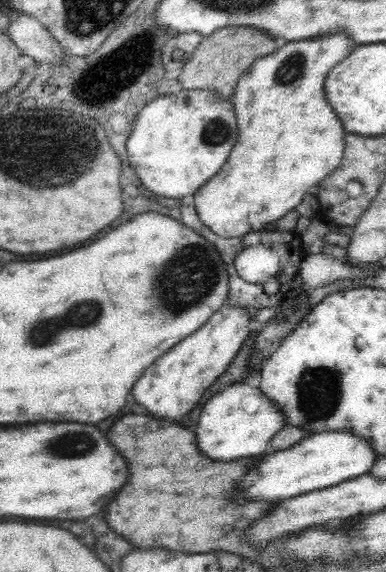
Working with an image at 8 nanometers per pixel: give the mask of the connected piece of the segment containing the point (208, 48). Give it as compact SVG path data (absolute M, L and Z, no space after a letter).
M224 27L217 29L210 37L200 42L198 49L193 51L192 57L184 64L180 83L182 89L213 89L224 97L230 98L235 92L236 81L252 65L256 59L270 55L276 51L279 41L274 41L266 35L263 29L257 27Z

